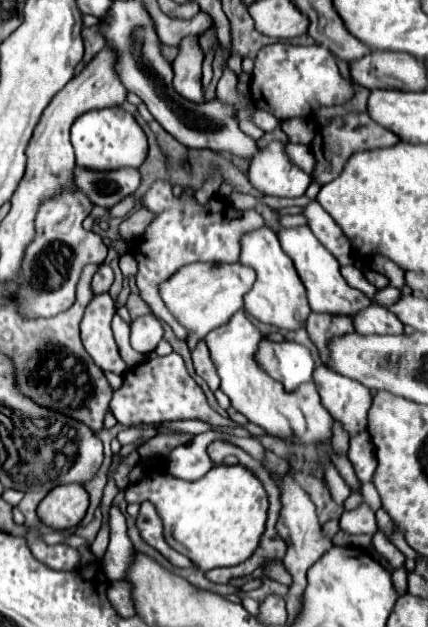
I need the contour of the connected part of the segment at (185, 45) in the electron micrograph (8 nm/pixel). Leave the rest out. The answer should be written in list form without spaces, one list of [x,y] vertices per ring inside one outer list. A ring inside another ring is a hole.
[[[186,36],[178,44],[178,56],[174,58],[174,88],[180,96],[192,102],[204,102],[202,98],[202,60],[204,52],[200,48],[198,36]]]

